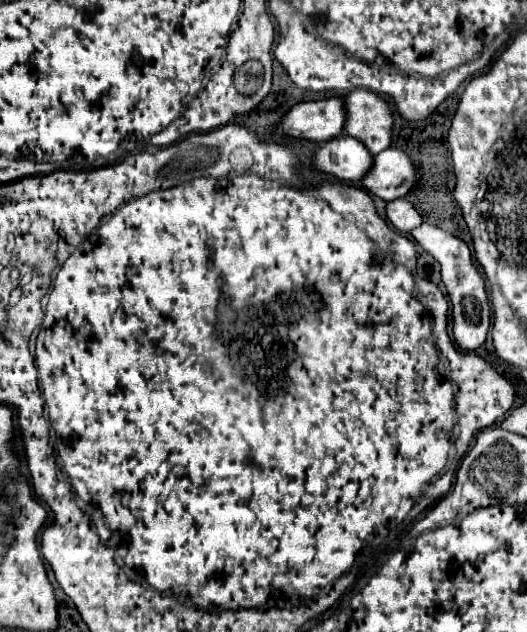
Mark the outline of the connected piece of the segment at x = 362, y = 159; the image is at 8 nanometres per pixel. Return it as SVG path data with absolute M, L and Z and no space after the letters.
M339 136L315 154L315 168L345 182L361 182L363 176L371 170L373 156L367 152L367 146L353 136Z

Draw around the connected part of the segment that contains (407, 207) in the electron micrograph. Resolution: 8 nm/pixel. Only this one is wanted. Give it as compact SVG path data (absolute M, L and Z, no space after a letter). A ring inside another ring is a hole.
M403 198L393 200L393 202L387 204L387 218L401 232L411 232L413 228L417 228L423 222L421 214Z

